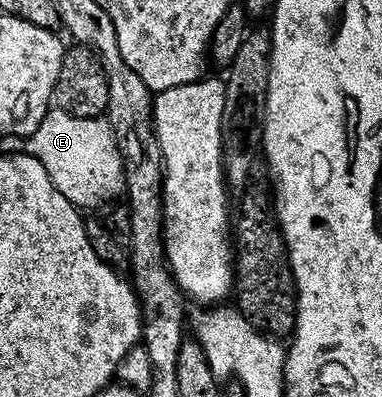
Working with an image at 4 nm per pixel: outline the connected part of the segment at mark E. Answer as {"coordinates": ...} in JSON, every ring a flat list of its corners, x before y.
{"coordinates":[[58,108,48,109,25,145,26,153,45,164,57,192,77,208,99,206,124,193,123,160,106,117,82,118]]}

